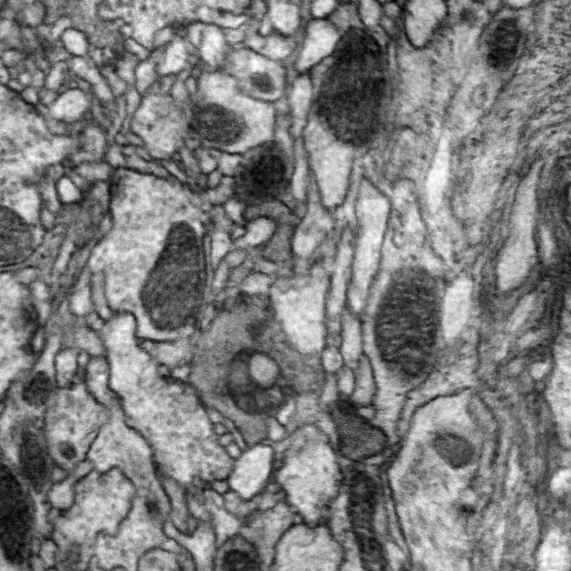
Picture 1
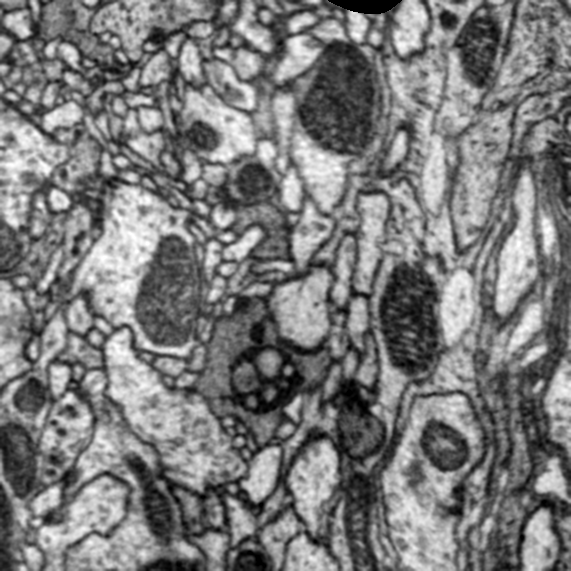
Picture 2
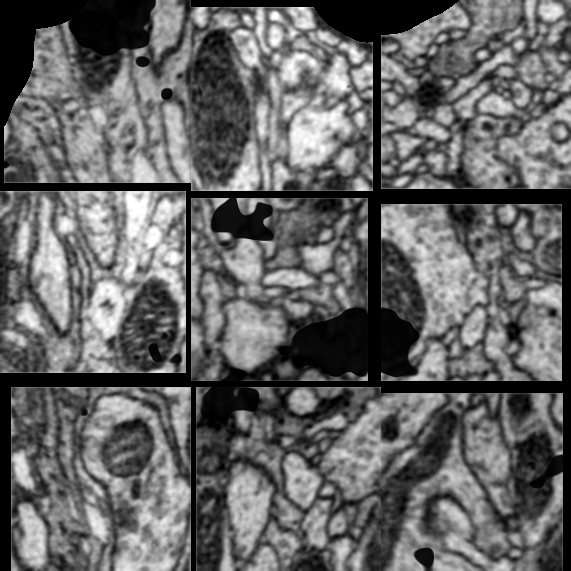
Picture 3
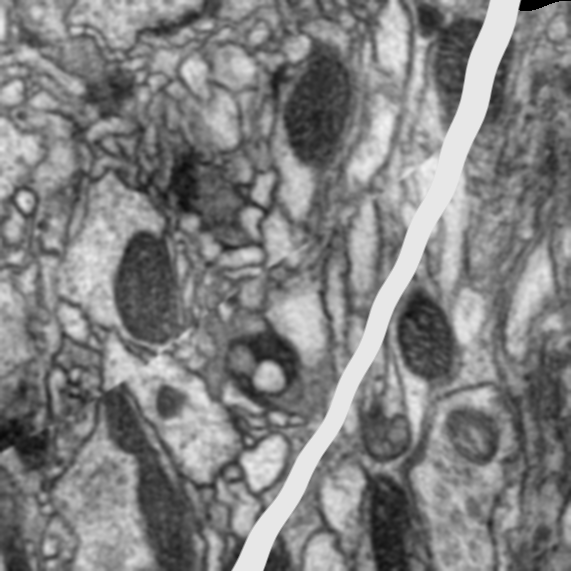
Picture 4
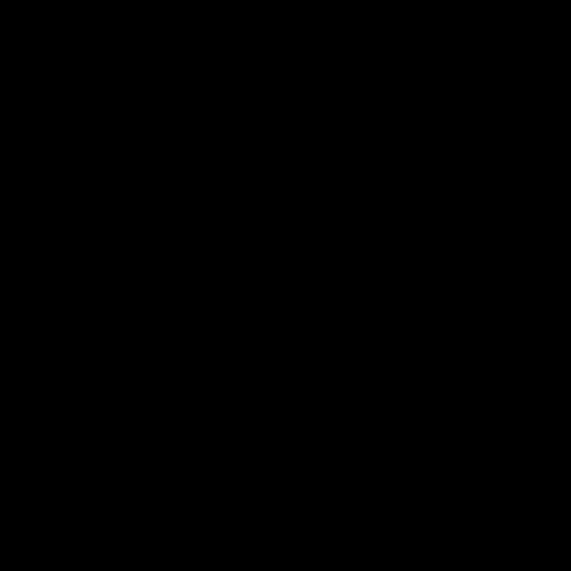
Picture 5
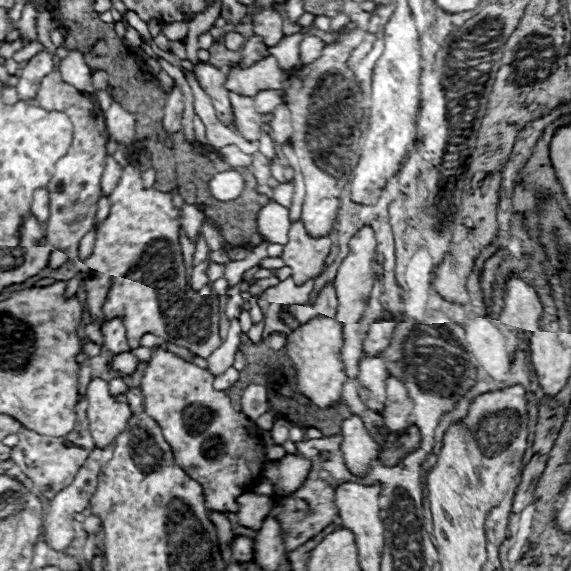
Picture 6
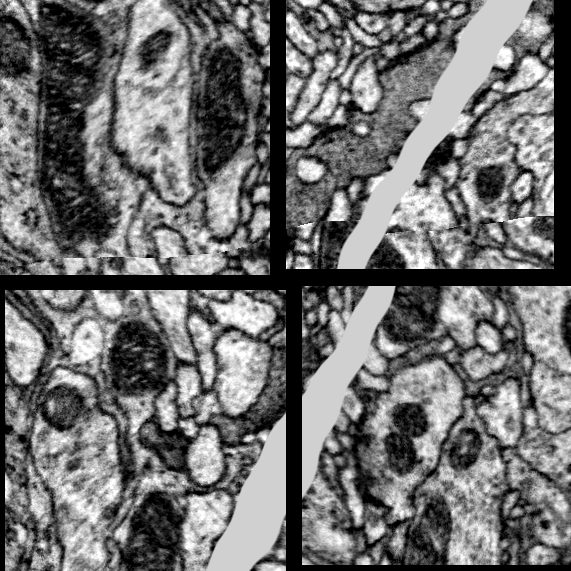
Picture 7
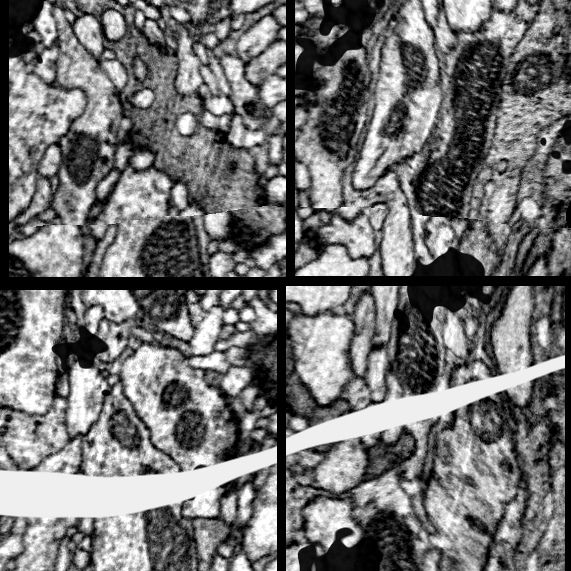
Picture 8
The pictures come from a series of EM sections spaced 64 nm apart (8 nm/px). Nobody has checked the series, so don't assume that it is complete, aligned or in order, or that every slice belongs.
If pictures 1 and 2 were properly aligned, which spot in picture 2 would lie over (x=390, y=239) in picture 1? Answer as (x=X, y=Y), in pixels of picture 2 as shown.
(x=392, y=226)

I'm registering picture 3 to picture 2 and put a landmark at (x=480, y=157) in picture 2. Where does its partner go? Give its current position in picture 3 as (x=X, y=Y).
(x=99, y=161)

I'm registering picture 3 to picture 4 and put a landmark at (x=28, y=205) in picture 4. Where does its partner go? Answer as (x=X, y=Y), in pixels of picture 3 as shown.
(x=504, y=220)

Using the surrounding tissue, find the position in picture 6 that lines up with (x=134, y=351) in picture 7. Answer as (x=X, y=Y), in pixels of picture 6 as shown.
(x=435, y=355)

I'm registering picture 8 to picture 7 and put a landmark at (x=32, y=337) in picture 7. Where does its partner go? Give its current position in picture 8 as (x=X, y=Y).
(x=496, y=327)

